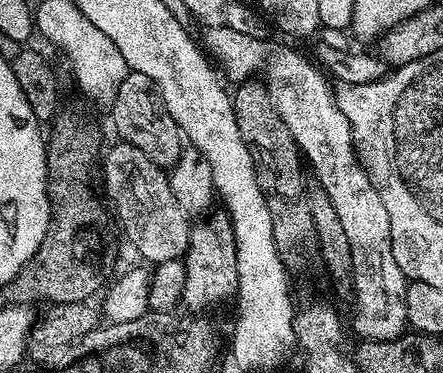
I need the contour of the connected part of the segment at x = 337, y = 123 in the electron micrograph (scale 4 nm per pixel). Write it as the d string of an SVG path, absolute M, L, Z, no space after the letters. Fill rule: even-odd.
M226 25L208 27L202 33L202 46L228 80L251 81L258 76L255 75L258 71L263 71L267 92L281 121L285 121L289 133L293 133L293 141L305 156L306 166L315 170L314 182L329 193L329 201L333 201L333 209L337 209L352 250L353 298L359 314L355 331L360 340L389 343L400 338L409 327L405 309L409 281L393 258L389 209L385 209L381 197L377 197L377 189L373 189L366 169L359 163L349 121L345 113L341 113L332 87L327 85L328 76L301 52L279 43L266 43L259 35L237 33L237 29Z

